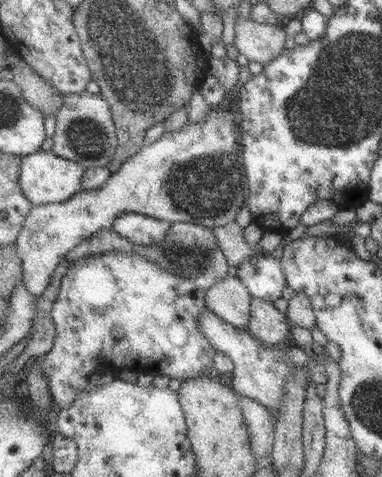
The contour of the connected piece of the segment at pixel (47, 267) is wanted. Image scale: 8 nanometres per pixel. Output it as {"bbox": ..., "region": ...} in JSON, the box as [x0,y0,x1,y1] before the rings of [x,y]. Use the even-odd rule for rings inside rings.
{"bbox":[17,106,249,296],"region":[[[210,106],[208,120],[190,123],[181,131],[165,134],[161,140],[147,144],[122,164],[119,172],[95,190],[83,190],[71,197],[67,202],[34,205],[32,212],[25,219],[21,234],[17,240],[21,258],[24,263],[24,282],[31,293],[41,296],[51,282],[57,266],[69,255],[69,251],[79,246],[97,231],[113,229],[117,217],[123,213],[141,213],[159,220],[174,222],[191,222],[209,228],[225,226],[235,220],[243,206],[247,206],[249,191],[246,180],[241,174],[242,146],[239,144],[239,130],[235,116],[229,112],[228,106]]]}

